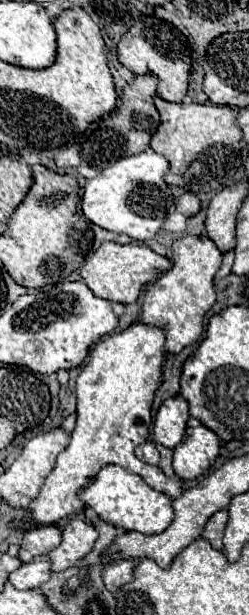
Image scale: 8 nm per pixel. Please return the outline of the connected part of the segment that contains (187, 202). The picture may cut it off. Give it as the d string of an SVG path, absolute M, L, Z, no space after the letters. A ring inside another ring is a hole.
M185 192L183 196L177 198L177 210L179 210L181 214L185 214L187 218L195 216L195 214L199 212L199 198L197 198L195 194Z

